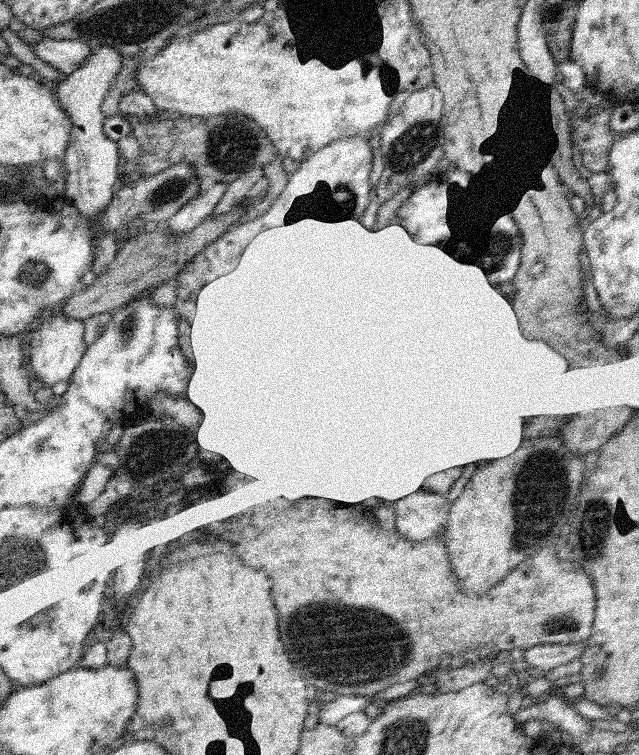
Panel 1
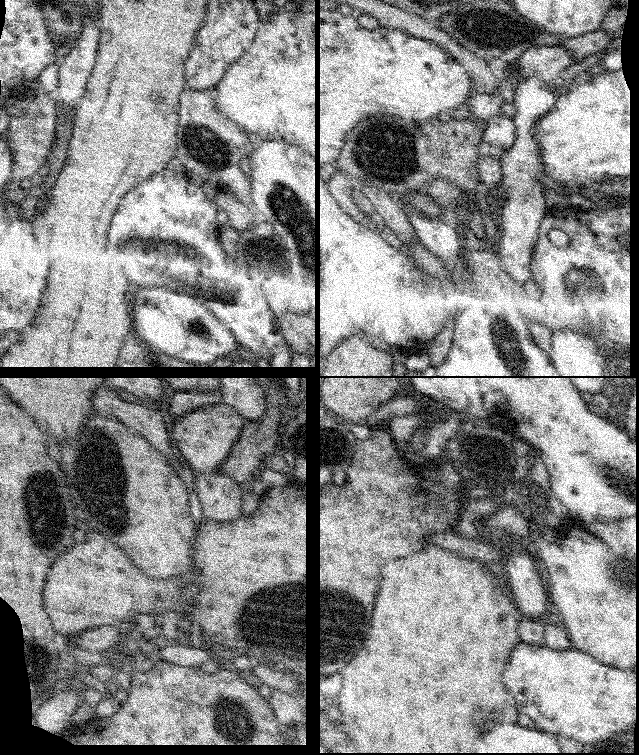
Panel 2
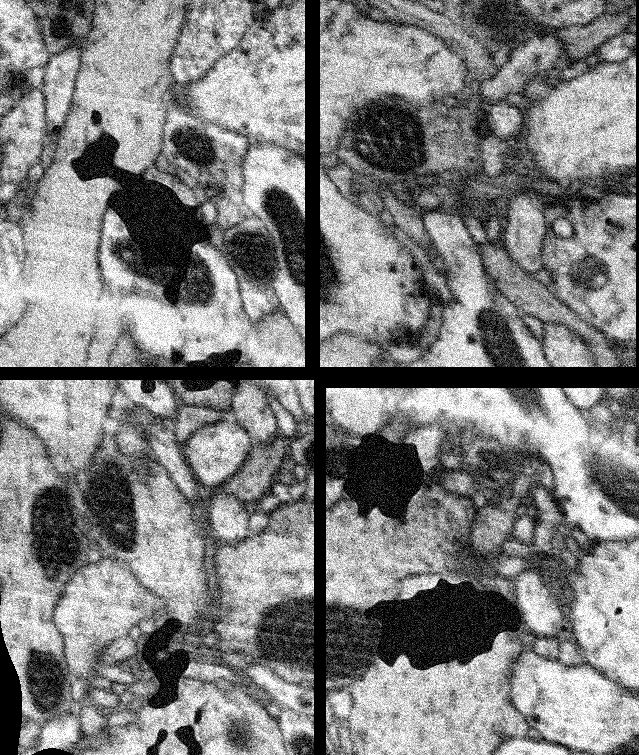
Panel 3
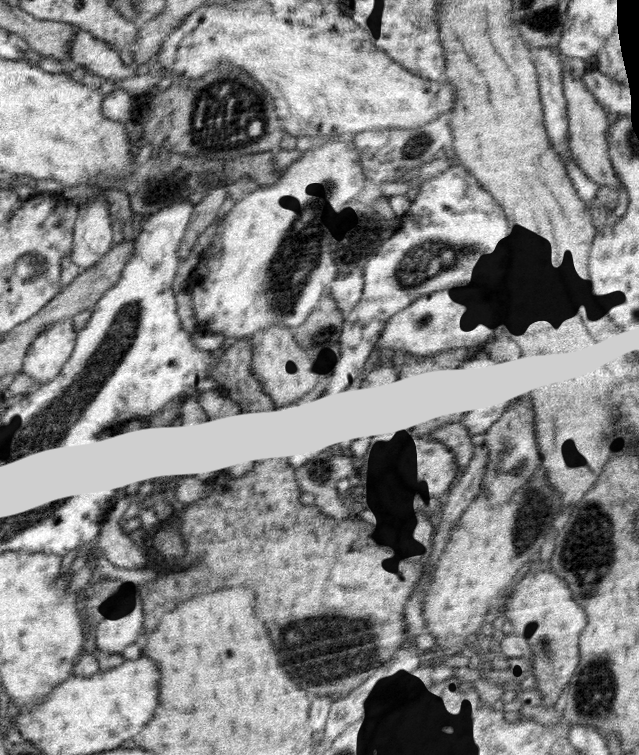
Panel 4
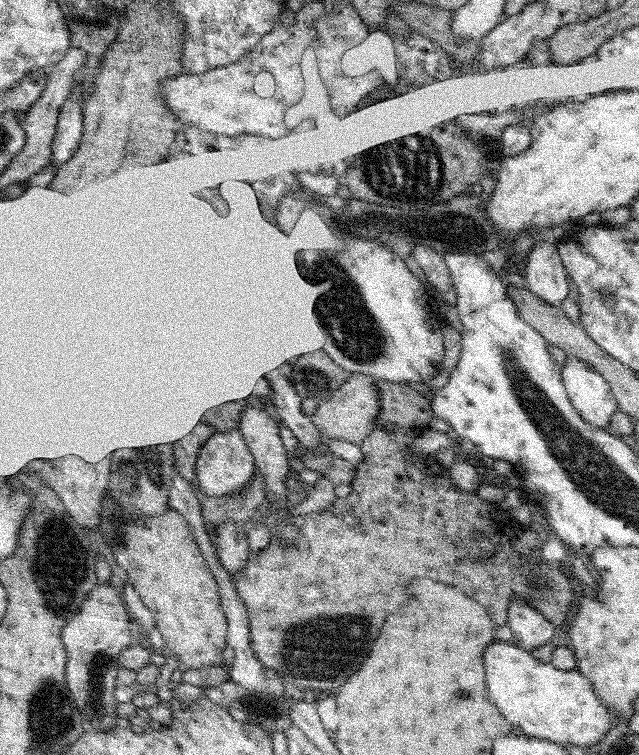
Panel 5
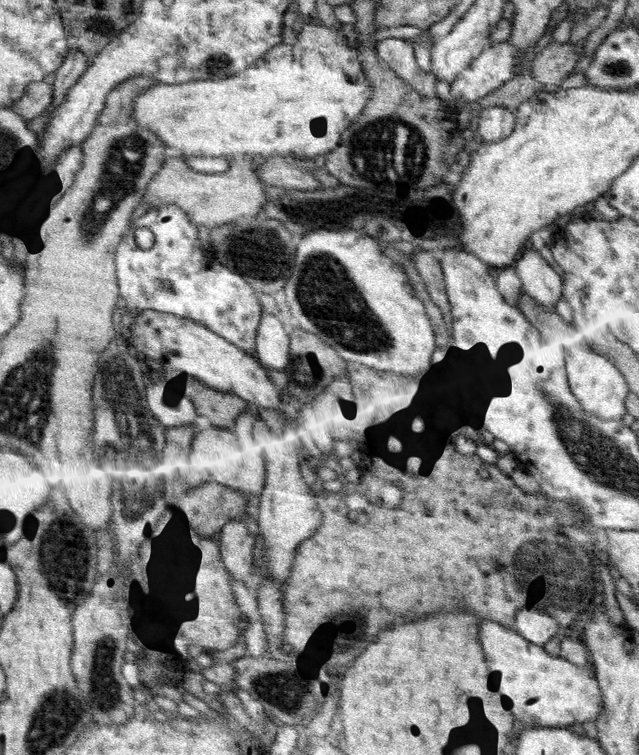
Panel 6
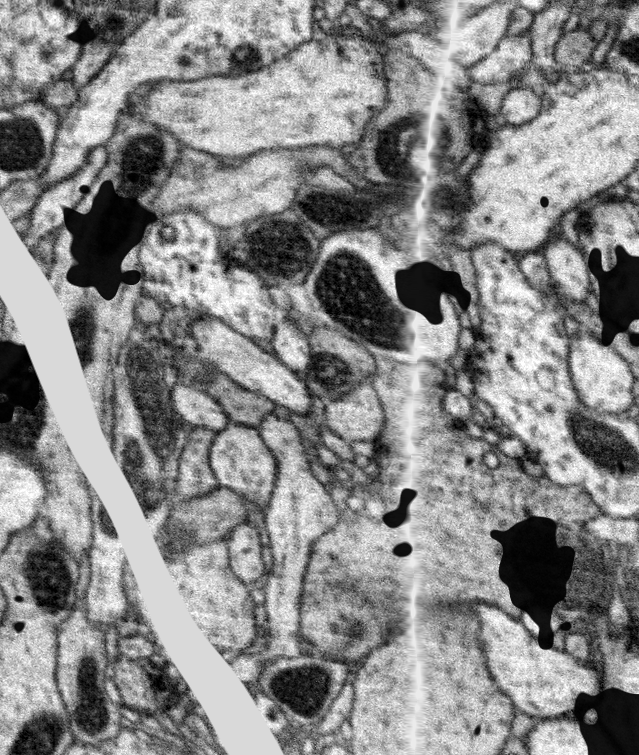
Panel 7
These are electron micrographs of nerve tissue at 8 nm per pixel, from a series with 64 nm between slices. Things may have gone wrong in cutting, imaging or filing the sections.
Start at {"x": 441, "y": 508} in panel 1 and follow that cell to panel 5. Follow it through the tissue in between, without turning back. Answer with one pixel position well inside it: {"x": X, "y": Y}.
{"x": 231, "y": 544}

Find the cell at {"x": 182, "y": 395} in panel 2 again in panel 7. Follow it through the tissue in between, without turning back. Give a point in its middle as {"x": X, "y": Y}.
{"x": 195, "y": 479}

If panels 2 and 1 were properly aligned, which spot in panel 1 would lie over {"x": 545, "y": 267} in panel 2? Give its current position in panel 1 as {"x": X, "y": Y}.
{"x": 71, "y": 256}

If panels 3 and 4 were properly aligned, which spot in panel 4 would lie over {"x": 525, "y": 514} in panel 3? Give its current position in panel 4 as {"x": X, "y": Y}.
{"x": 135, "y": 526}

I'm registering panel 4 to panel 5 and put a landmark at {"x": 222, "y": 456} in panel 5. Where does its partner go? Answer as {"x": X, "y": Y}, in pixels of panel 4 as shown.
{"x": 424, "y": 463}

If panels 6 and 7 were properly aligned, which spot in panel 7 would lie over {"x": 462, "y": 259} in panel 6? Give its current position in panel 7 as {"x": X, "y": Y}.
{"x": 486, "y": 242}

